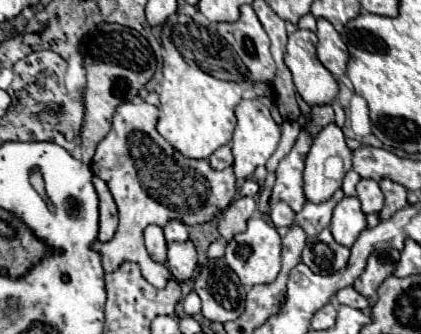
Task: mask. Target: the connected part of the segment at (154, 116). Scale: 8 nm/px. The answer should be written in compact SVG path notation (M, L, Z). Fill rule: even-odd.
M122 103L116 109L110 133L96 147L96 155L90 163L90 169L94 175L98 175L100 179L106 181L106 185L108 185L108 189L116 201L118 215L120 215L120 223L118 223L118 229L116 229L112 241L108 241L108 243L96 241L94 243L94 251L100 253L100 257L102 257L104 271L114 271L114 269L118 269L120 263L134 261L140 265L142 275L148 283L152 283L154 287L164 287L170 279L170 271L164 263L156 263L154 259L150 259L150 255L144 247L142 231L150 223L166 225L172 219L180 219L186 225L198 225L198 223L210 221L216 213L220 213L224 207L228 207L230 201L234 199L236 179L232 177L232 167L228 167L224 171L214 171L214 169L210 169L206 159L198 161L198 159L184 157L156 131L156 121L158 121L158 109L154 105L150 105L150 103L136 103L136 105L134 103Z

